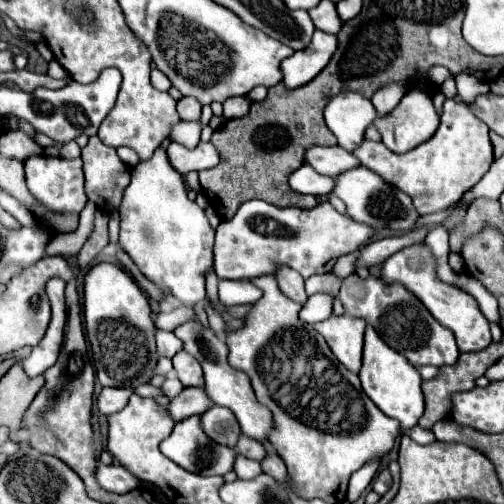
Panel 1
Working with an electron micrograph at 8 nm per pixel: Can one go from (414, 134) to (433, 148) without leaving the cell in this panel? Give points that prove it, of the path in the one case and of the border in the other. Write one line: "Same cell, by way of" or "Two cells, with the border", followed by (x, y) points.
Two cells, with the border (381, 140), (390, 151), (399, 154), (407, 153), (428, 141), (434, 135), (439, 127), (439, 114)

